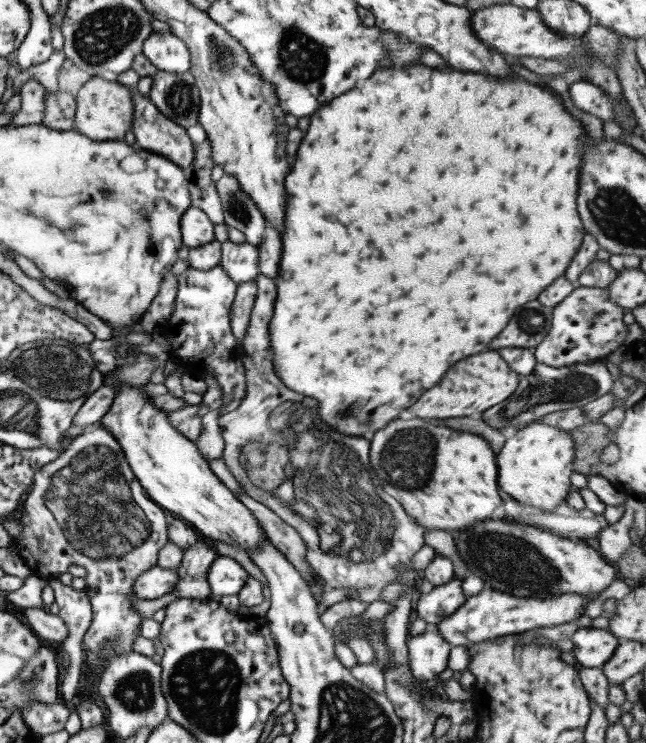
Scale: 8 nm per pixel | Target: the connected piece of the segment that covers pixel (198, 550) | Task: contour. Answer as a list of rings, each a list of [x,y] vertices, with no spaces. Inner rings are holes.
[[[199,538],[193,547],[182,553],[181,562],[175,571],[177,583],[170,592],[176,599],[207,599],[211,593],[207,583],[207,572],[217,554],[202,541],[203,538]]]

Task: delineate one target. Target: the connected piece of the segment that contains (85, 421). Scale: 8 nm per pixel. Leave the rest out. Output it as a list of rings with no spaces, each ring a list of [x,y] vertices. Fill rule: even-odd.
[[[99,386],[78,408],[75,416],[72,418],[72,424],[83,429],[85,426],[89,426],[89,424],[99,422],[109,408],[111,408],[113,396],[115,396],[115,391],[111,387]]]

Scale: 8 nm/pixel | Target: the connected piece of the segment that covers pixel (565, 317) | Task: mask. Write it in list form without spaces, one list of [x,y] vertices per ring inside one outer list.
[[[577,287],[555,305],[548,332],[532,351],[538,363],[559,368],[588,361],[602,361],[614,355],[623,345],[627,325],[623,323],[623,307],[609,300],[606,288]]]

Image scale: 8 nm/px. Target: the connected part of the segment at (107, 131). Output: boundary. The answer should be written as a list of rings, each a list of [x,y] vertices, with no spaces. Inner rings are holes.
[[[91,77],[88,82],[81,85],[74,100],[73,130],[83,136],[94,141],[119,141],[131,129],[133,115],[130,93],[126,87],[121,86],[115,80],[107,81],[98,77]]]

